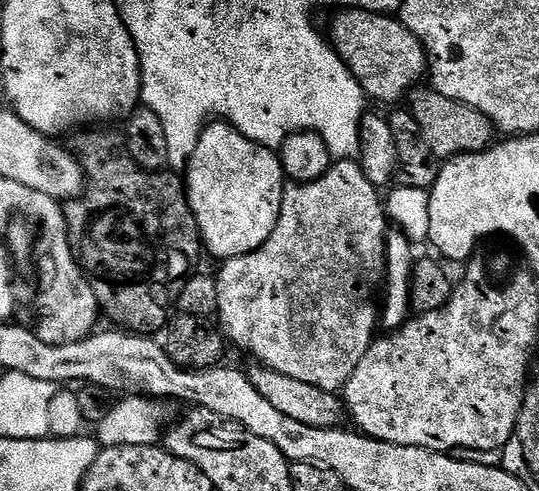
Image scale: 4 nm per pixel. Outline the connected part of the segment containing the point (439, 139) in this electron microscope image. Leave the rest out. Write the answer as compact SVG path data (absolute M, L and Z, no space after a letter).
M416 88L411 91L409 109L436 158L446 160L462 154L480 154L492 145L497 131L485 115L477 112L477 108L469 108L469 104L449 100L449 96L441 96L441 92L434 88L423 89Z

